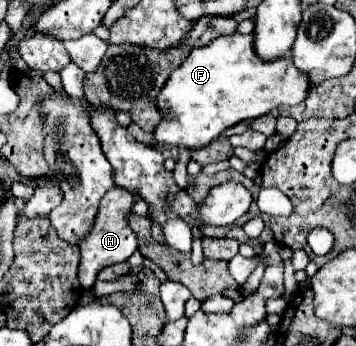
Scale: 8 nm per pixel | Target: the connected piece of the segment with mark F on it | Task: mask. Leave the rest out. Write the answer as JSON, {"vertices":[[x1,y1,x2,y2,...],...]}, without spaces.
{"vertices":[[238,32,220,36,206,46,194,48,180,68,172,70,162,86,156,108,162,112,162,120,152,132,158,146,184,146,188,150,208,146,226,128,268,114,280,104,296,106,306,98,308,76,300,74,292,66,292,58,280,58,280,62,260,62,252,54,252,34,242,36]]}

